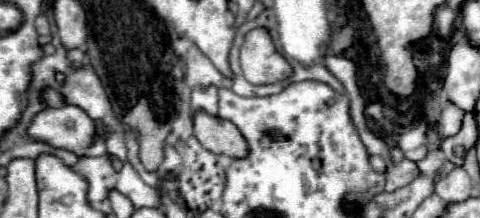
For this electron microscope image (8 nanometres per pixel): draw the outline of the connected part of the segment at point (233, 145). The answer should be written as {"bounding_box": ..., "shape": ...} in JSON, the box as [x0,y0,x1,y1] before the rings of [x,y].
{"bounding_box":[193,110,247,158],"shape":[[[203,110],[193,114],[193,134],[203,148],[215,154],[225,154],[229,158],[243,158],[243,154],[247,154],[247,144],[243,142],[237,126]]]}

